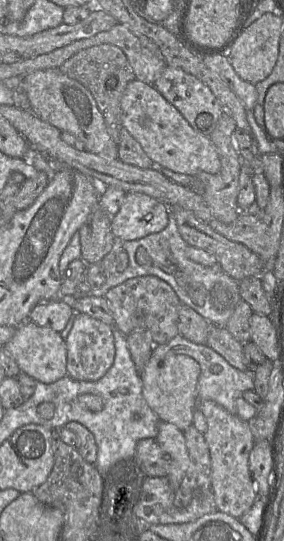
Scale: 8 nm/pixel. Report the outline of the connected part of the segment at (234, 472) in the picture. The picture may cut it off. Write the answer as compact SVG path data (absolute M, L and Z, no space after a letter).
M198 399L197 408L204 414L207 422L204 438L210 453L211 489L217 510L239 519L258 498L249 471L249 455L255 444L253 434L248 421L229 413L214 401Z

